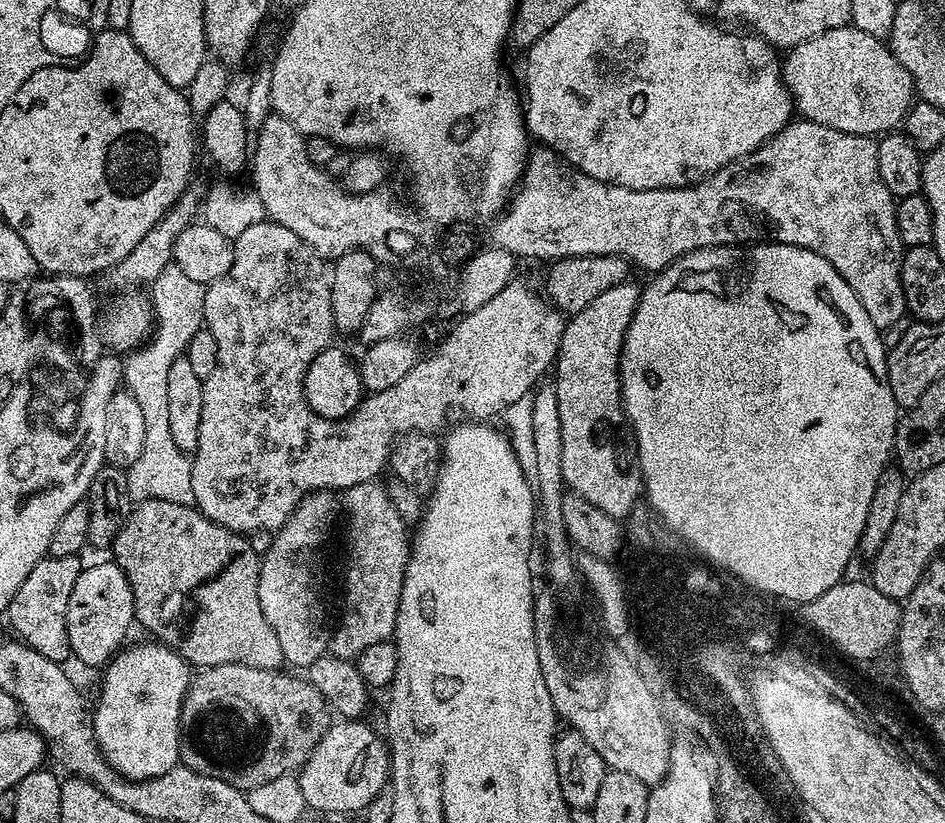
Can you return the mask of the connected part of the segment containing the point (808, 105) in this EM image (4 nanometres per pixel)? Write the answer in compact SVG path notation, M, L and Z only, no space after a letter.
M851 26L831 28L787 49L782 60L782 75L788 93L792 95L792 107L803 119L830 126L830 130L842 130L855 136L876 138L899 129L904 123L908 109L914 103L912 76L906 70L906 66L898 62L891 47L884 40L876 40L870 34Z

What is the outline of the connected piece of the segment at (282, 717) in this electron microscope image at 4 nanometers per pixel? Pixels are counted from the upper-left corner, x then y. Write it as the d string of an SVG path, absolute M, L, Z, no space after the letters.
M241 664L197 671L180 715L180 764L241 790L299 773L326 734L330 709L307 678L286 673Z

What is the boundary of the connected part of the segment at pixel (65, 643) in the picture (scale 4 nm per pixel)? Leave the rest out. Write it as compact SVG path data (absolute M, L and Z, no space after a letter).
M47 555L30 570L26 582L18 586L18 594L10 601L6 609L8 624L17 632L19 639L29 648L38 650L42 658L50 658L50 662L63 665L64 659L72 656L70 634L66 630L66 614L70 606L70 590L74 590L74 582L78 582L82 571L80 556L54 558Z

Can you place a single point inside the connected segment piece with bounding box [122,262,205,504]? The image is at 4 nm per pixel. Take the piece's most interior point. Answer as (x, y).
(162, 472)

